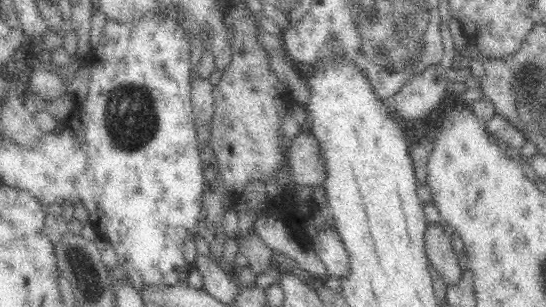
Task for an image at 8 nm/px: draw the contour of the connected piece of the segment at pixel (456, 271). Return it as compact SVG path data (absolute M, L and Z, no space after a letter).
M438 223L428 224L424 232L424 249L429 264L441 276L448 287L455 284L463 269L459 266L457 254L451 247L451 237L445 235L444 228Z

